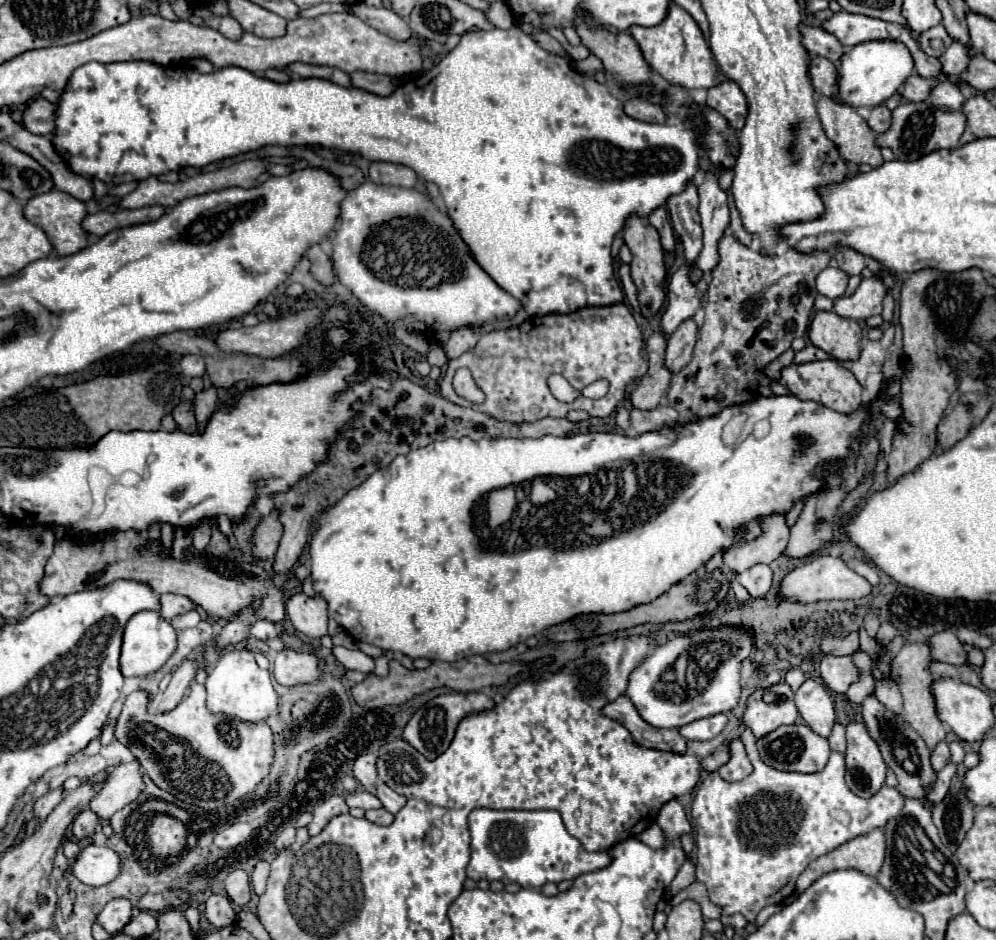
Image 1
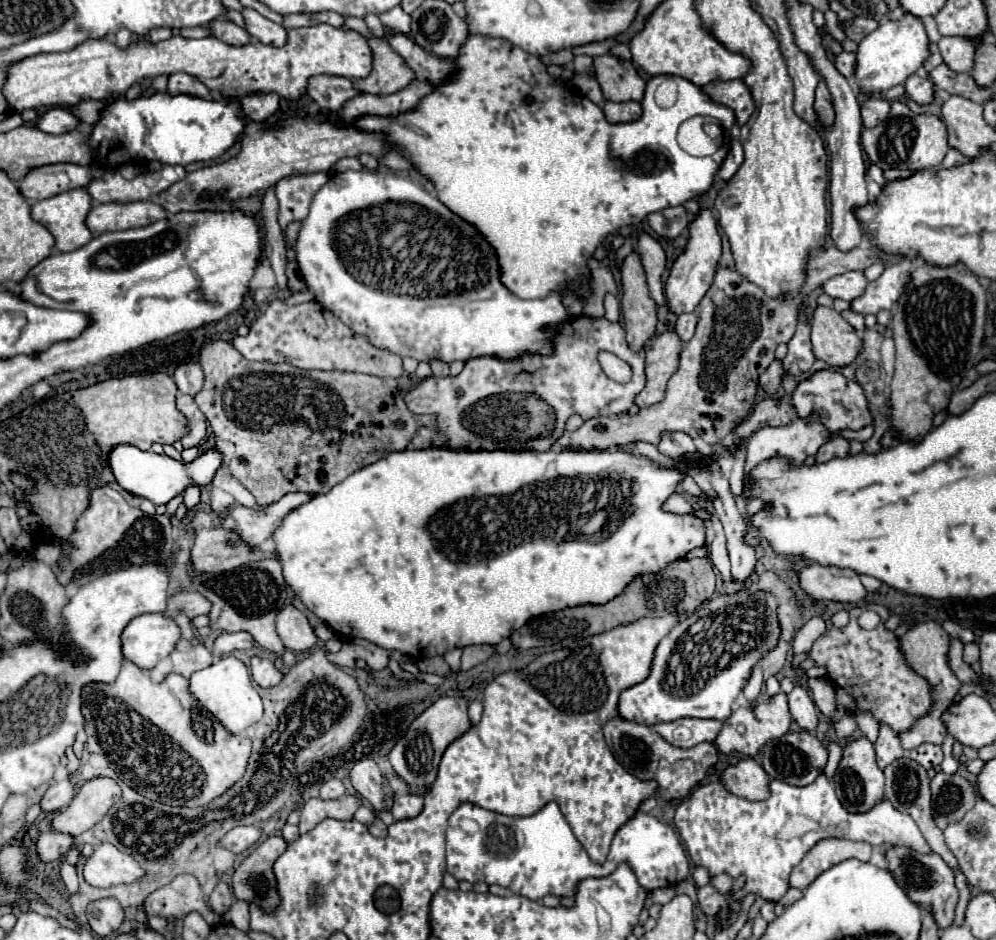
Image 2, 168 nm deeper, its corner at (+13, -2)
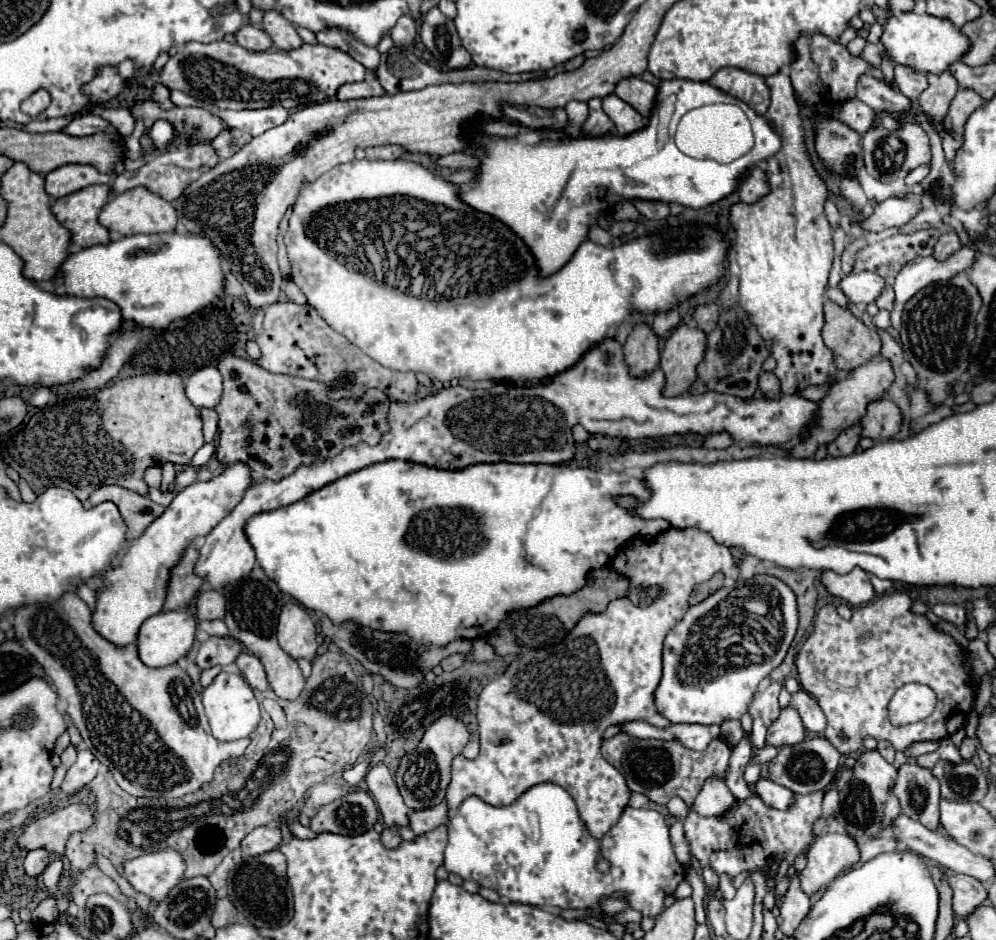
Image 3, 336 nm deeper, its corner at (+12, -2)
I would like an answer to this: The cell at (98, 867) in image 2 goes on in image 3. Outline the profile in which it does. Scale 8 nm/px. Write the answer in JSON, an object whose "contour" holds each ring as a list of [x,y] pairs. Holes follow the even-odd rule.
{"contour":[[[166,848],[124,862],[124,876],[136,892],[160,902],[182,880],[184,868],[186,864],[180,854],[172,848]]]}

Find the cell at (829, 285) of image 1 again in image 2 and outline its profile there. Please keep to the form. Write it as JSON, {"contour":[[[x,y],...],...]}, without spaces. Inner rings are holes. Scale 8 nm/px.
{"contour":[[[845,272],[841,276],[833,276],[823,284],[823,292],[831,298],[841,298],[847,302],[853,302],[859,298],[867,288],[867,278],[863,272]]]}

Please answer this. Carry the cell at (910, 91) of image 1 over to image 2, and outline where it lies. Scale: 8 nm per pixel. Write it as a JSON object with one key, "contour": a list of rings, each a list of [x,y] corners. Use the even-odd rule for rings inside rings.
{"contour":[[[943,36],[939,40],[939,50],[943,50],[943,60],[953,72],[969,72],[975,64],[979,42],[979,38],[969,36]]]}

